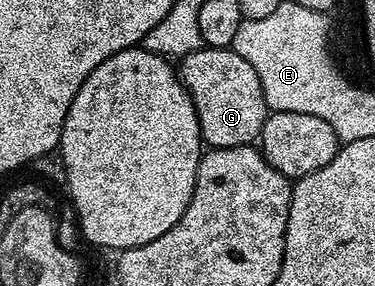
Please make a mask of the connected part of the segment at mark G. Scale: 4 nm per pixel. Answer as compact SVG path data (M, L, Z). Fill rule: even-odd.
M202 47L183 57L178 72L185 89L192 96L205 146L214 149L242 147L252 145L259 138L270 110L254 67L250 67L250 63L246 63L235 49Z

